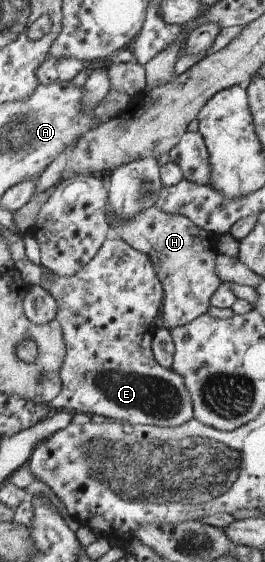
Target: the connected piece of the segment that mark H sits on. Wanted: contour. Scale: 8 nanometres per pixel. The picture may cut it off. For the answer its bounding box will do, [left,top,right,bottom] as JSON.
[108,207,222,330]

